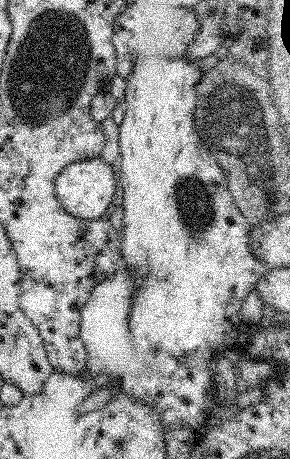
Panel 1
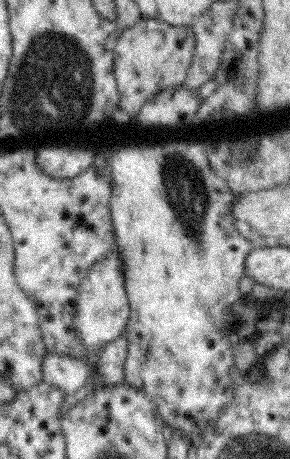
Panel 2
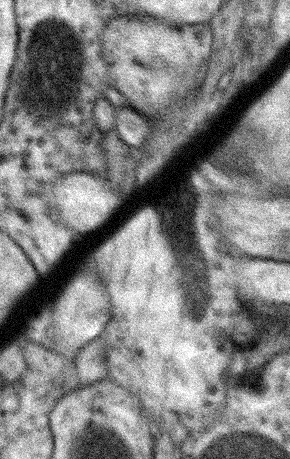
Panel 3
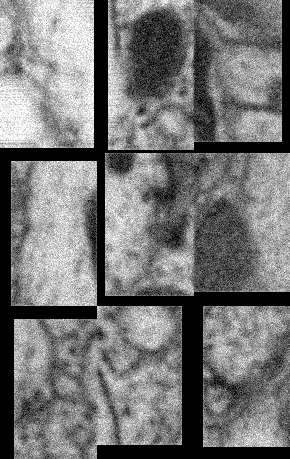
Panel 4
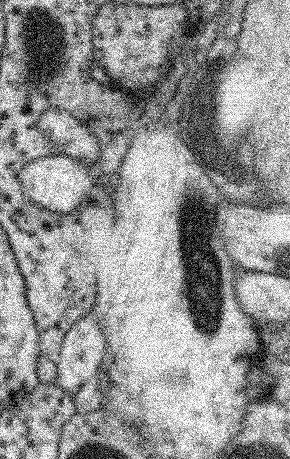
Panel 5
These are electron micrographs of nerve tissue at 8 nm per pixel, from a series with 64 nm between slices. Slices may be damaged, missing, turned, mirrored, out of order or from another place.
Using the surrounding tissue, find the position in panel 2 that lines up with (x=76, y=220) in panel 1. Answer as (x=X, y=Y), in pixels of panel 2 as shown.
(x=68, y=180)

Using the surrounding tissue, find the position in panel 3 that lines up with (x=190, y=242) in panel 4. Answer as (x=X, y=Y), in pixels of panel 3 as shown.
(x=270, y=388)

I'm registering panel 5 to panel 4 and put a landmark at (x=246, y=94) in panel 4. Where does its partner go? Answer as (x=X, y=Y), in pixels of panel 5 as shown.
(x=254, y=259)

